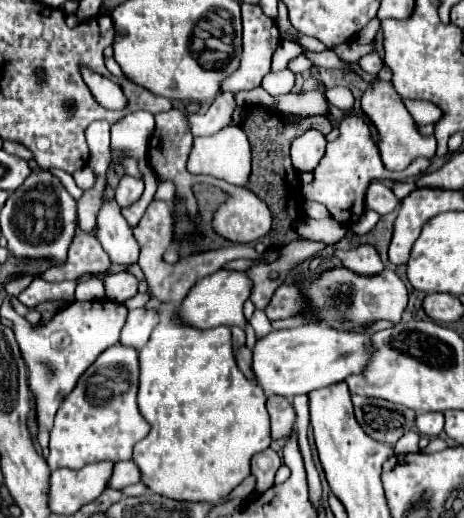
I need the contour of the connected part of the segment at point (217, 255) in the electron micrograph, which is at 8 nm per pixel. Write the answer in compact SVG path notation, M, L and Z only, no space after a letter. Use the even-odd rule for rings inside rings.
M152 199L152 203L148 205L144 217L140 219L140 223L136 227L132 227L136 241L140 243L140 261L138 265L142 267L148 287L152 289L152 295L160 301L172 301L176 305L180 305L180 301L188 295L188 291L196 285L196 281L200 281L206 275L212 275L216 269L222 269L226 263L234 261L234 259L258 259L260 253L254 251L252 245L232 245L232 247L222 247L216 251L208 251L206 253L206 263L174 263L168 265L162 261L162 253L170 247L170 237L172 237L172 207L166 201L158 201Z

